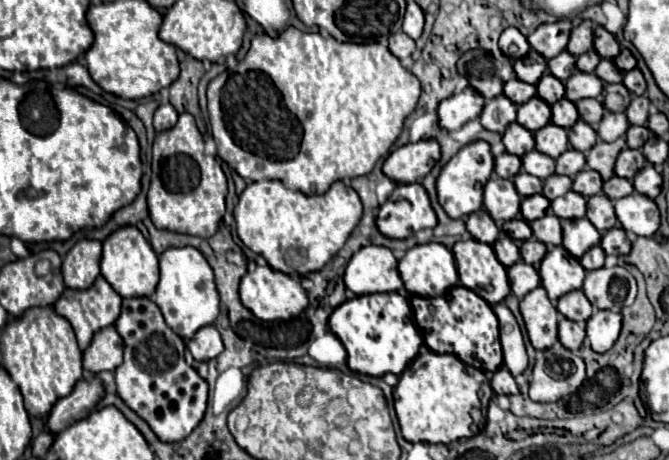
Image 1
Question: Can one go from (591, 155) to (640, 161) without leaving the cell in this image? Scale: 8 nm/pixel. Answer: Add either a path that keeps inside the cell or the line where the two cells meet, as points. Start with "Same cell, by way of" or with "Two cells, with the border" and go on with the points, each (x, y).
Two cells, with the border (615, 175), (614, 166), (616, 163), (616, 158), (618, 157), (618, 154), (620, 154), (620, 152), (627, 147)

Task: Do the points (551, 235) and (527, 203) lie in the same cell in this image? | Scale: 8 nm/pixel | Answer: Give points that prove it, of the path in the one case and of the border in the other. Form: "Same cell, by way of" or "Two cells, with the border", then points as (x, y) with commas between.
Two cells, with the border (529, 223), (533, 222), (534, 220), (537, 220), (538, 218), (542, 218), (542, 216), (545, 216), (550, 210)

